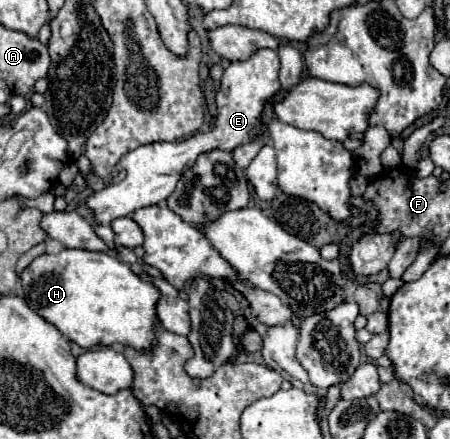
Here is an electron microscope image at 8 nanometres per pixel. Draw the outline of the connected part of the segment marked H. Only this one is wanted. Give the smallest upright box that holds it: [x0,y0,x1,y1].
[21,248,159,350]

